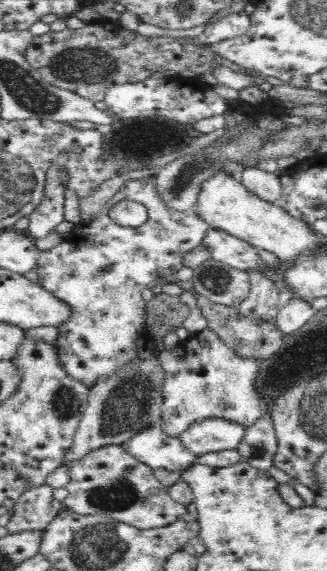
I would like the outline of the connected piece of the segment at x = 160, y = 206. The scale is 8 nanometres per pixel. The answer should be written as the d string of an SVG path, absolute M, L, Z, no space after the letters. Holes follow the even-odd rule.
M156 176L127 180L120 190L106 202L100 212L94 214L92 220L84 224L84 232L72 240L70 250L39 250L36 256L36 274L42 280L42 287L72 307L72 318L67 323L60 324L60 334L55 342L64 367L68 374L78 379L90 388L100 376L108 376L122 368L129 360L136 358L138 352L134 349L139 339L144 339L146 333L146 302L142 293L149 283L165 282L166 276L176 274L184 267L184 258L188 252L204 243L209 225L198 217L193 209L180 211L171 209L156 191ZM122 199L135 200L144 203L149 214L145 224L137 228L120 227L114 224L108 215L113 204Z

